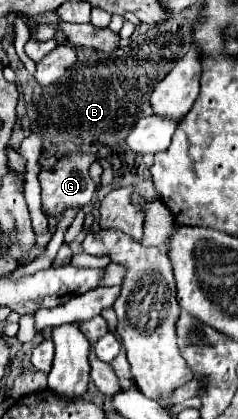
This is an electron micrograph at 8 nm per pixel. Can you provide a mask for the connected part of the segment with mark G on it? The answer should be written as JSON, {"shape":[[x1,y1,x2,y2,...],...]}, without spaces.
{"shape":[[67,153,55,161,53,167,41,169,39,173,39,183,41,183,41,209,45,215,59,217,67,207,83,207,91,201,91,197,97,191,97,185,93,183,89,175,91,163,97,161,97,155,91,153]]}

